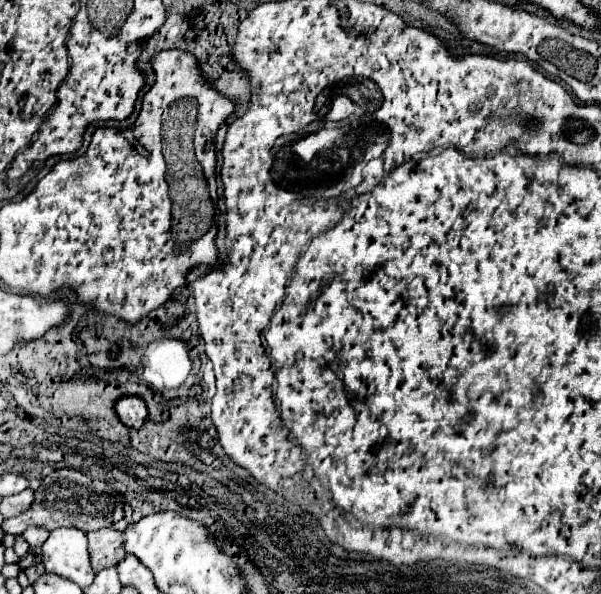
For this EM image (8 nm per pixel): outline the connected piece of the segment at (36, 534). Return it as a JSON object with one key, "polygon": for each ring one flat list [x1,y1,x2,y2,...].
{"polygon":[[31,526,22,533,22,537,28,541,28,545,30,545,30,547,40,547,40,545,46,541,48,531,46,531,44,527]]}

